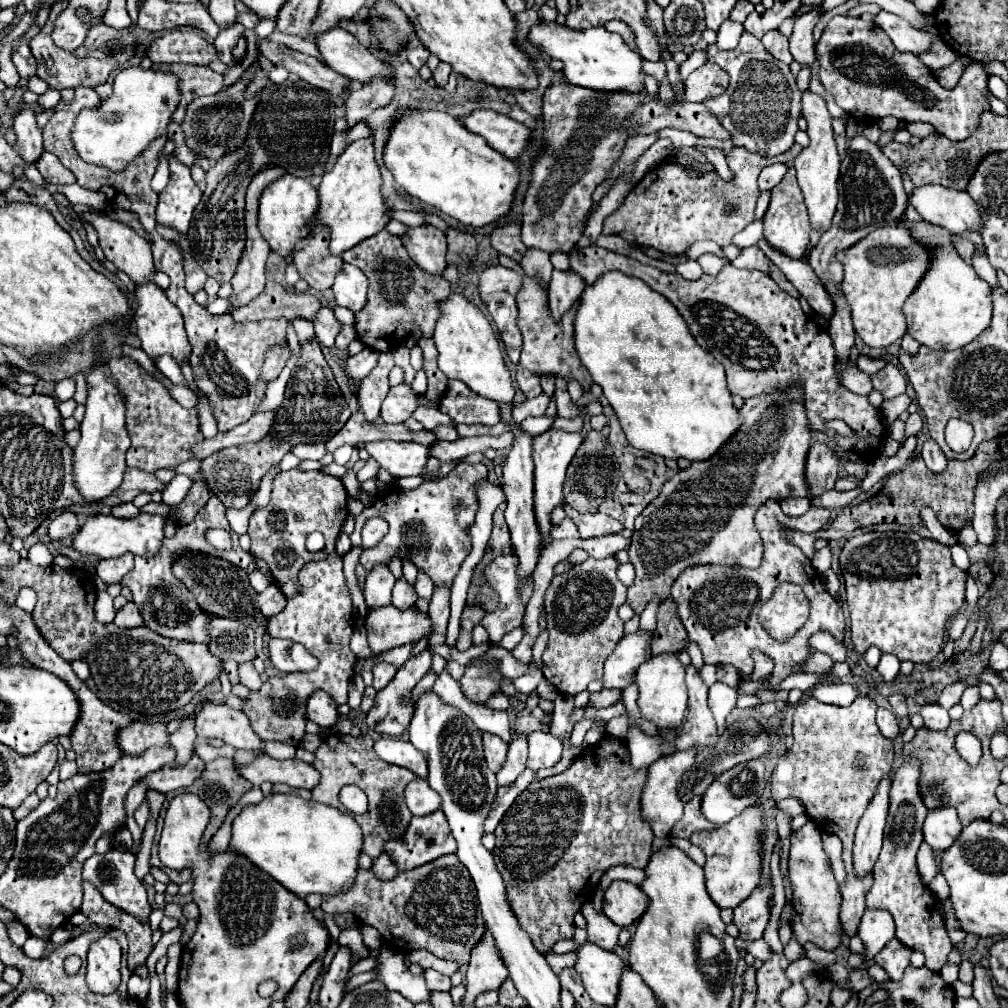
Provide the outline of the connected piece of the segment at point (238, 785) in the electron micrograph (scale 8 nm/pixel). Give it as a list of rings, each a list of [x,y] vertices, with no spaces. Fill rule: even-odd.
[[[234,772],[234,786],[224,786],[224,782],[212,782],[212,780],[204,780],[204,778],[198,778],[192,786],[190,786],[190,792],[192,794],[198,794],[200,798],[204,798],[204,802],[208,804],[212,816],[210,816],[210,824],[202,836],[202,844],[208,844],[208,840],[214,836],[214,832],[220,828],[224,816],[228,814],[228,810],[232,806],[236,806],[236,802],[240,800],[240,796],[250,790],[250,784]]]

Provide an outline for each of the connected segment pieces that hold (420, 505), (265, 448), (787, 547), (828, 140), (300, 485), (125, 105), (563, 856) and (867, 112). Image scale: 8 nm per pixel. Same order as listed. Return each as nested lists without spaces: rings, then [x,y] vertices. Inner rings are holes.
[[[458,462],[458,466],[448,476],[422,482],[416,490],[380,492],[374,502],[356,516],[356,528],[350,534],[352,546],[360,546],[360,530],[372,516],[384,518],[390,524],[390,530],[374,548],[360,552],[360,564],[366,568],[366,572],[370,572],[376,564],[390,564],[390,560],[398,556],[400,560],[414,562],[414,566],[426,572],[434,584],[448,584],[450,588],[456,572],[460,570],[460,564],[472,548],[468,528],[472,526],[478,512],[478,500],[474,494],[476,480],[486,478],[488,468],[484,464]],[[456,504],[460,504],[460,508],[456,508]]]
[[[296,318],[296,320],[292,320],[292,326],[302,344],[302,358],[300,358],[298,366],[294,368],[292,378],[288,380],[284,404],[276,412],[276,420],[278,420],[276,430],[270,432],[270,436],[266,436],[260,442],[242,444],[238,448],[236,446],[224,448],[220,452],[214,452],[212,456],[208,456],[202,462],[200,470],[204,472],[204,480],[208,482],[208,488],[212,492],[220,494],[226,508],[244,508],[246,504],[250,504],[266,470],[270,466],[278,464],[282,460],[282,456],[286,452],[290,452],[290,448],[294,444],[326,442],[346,424],[346,420],[350,416],[348,404],[342,398],[340,388],[332,376],[332,370],[328,368],[328,364],[322,356],[322,350],[314,336],[312,322]]]
[[[776,500],[764,502],[756,512],[756,528],[764,540],[764,560],[760,568],[726,568],[726,566],[690,566],[686,568],[676,582],[672,584],[672,598],[678,604],[678,614],[682,618],[684,628],[688,630],[690,640],[698,642],[704,654],[704,664],[732,664],[742,678],[748,678],[754,670],[752,652],[764,652],[774,660],[774,670],[766,678],[768,684],[778,686],[786,676],[794,672],[804,660],[810,658],[812,648],[808,648],[808,636],[814,636],[824,628],[834,636],[844,634],[844,614],[836,600],[826,592],[820,576],[810,568],[810,560],[802,554],[802,550],[784,540],[782,528],[794,528],[800,532],[818,532],[828,524],[830,510],[822,506],[812,506],[806,514],[792,518],[786,516]],[[782,582],[800,584],[806,598],[810,600],[810,618],[800,632],[790,642],[776,642],[768,636],[768,632],[758,624],[760,606],[772,596],[776,586]]]
[[[806,90],[802,94],[802,116],[808,122],[806,132],[808,132],[810,144],[808,144],[808,148],[802,148],[802,152],[794,158],[794,168],[798,170],[798,184],[804,192],[812,228],[820,228],[826,232],[830,226],[830,220],[834,216],[836,202],[838,202],[838,170],[840,170],[840,156],[836,150],[832,116],[826,108],[826,100],[822,100],[822,96],[818,96],[810,90]]]
[[[294,468],[294,470],[282,472],[274,480],[272,498],[268,506],[256,508],[250,516],[250,528],[248,528],[248,536],[252,538],[250,550],[268,564],[274,584],[282,590],[282,594],[286,598],[292,598],[296,594],[298,570],[310,560],[322,560],[330,556],[332,552],[336,552],[334,544],[336,544],[336,538],[340,534],[342,522],[346,516],[348,516],[346,490],[340,478],[328,476],[318,470],[302,472]],[[284,516],[286,516],[286,524],[284,524]],[[314,530],[320,530],[326,536],[324,550],[316,554],[308,552],[304,546],[306,536]]]
[[[140,66],[124,68],[114,78],[114,94],[94,108],[84,108],[77,116],[72,130],[72,142],[78,154],[98,166],[110,170],[122,170],[132,158],[136,158],[150,140],[166,134],[166,126],[172,120],[172,112],[178,106],[180,92],[176,76],[144,70]]]
[[[606,734],[598,744],[590,746],[580,758],[572,762],[562,774],[534,780],[508,808],[500,820],[494,848],[494,862],[506,884],[506,896],[520,928],[530,934],[530,940],[538,952],[550,952],[558,940],[574,936],[574,914],[576,902],[578,910],[584,902],[592,900],[598,888],[600,876],[616,864],[628,864],[634,868],[644,868],[650,852],[654,832],[648,820],[640,812],[640,796],[646,780],[646,770],[634,770],[630,764],[630,752],[624,740]]]
[[[834,16],[824,28],[820,44],[816,44],[816,58],[826,92],[846,114],[860,122],[866,116],[872,120],[894,116],[900,122],[930,122],[950,140],[966,140],[978,128],[980,114],[990,110],[984,96],[988,74],[978,62],[966,64],[958,86],[946,90],[918,56],[898,52],[878,24],[866,24],[862,18]]]

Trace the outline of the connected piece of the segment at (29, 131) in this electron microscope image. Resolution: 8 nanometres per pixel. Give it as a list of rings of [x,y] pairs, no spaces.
[[[32,110],[18,112],[14,116],[12,128],[18,138],[16,152],[20,152],[20,156],[26,162],[38,160],[38,156],[44,152],[44,148],[42,148],[42,128],[36,122],[36,114]]]

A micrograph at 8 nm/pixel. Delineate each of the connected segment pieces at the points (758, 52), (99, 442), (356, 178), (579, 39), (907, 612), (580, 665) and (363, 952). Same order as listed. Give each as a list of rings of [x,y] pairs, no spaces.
[[[742,32],[740,44],[734,50],[726,52],[716,46],[708,46],[708,62],[718,64],[730,76],[726,92],[704,100],[704,104],[732,134],[734,146],[744,146],[762,156],[786,152],[794,144],[794,134],[798,130],[796,122],[800,118],[800,92],[788,64],[766,52],[760,39],[750,32]]]
[[[96,362],[92,370],[86,374],[88,398],[86,398],[86,416],[80,424],[82,438],[74,448],[74,480],[80,494],[94,504],[96,500],[112,494],[122,482],[122,474],[126,468],[124,454],[130,448],[130,438],[124,428],[124,402],[114,384],[108,382],[108,374],[104,362]]]
[[[364,138],[348,144],[348,148],[338,156],[336,164],[330,170],[326,170],[322,176],[322,182],[318,186],[320,204],[316,216],[310,220],[310,234],[314,234],[320,228],[328,228],[330,252],[340,256],[348,248],[354,248],[362,240],[384,230],[388,216],[386,216],[386,206],[382,202],[380,184],[382,178],[378,172],[378,164],[374,160],[372,138]]]
[[[538,20],[528,32],[528,42],[538,50],[546,52],[552,60],[560,60],[564,64],[562,74],[564,80],[576,86],[592,88],[592,90],[628,90],[638,92],[644,88],[644,80],[640,76],[642,58],[632,52],[618,34],[612,34],[604,28],[590,28],[590,30],[572,30],[568,26],[560,26],[558,22]]]
[[[868,532],[848,538],[840,554],[840,568],[846,582],[852,642],[858,654],[864,654],[868,646],[878,646],[882,652],[896,654],[900,660],[928,664],[942,652],[946,624],[964,604],[968,578],[968,572],[960,570],[950,558],[948,546],[922,538],[916,532]]]
[[[612,556],[602,558],[602,560],[588,558],[586,562],[572,566],[568,572],[554,576],[546,590],[544,606],[548,614],[548,644],[542,654],[542,660],[544,660],[542,672],[546,680],[560,694],[574,696],[586,690],[592,680],[602,678],[604,660],[608,658],[608,654],[612,654],[618,640],[624,636],[624,622],[618,618],[618,608],[626,602],[626,586],[618,580],[616,570],[618,570],[618,562]]]
[[[342,928],[340,936],[338,936],[338,944],[340,946],[348,946],[352,950],[352,954],[358,954],[362,958],[368,956],[368,948],[362,942],[362,934],[358,928]]]

